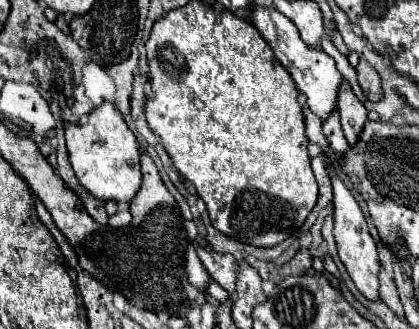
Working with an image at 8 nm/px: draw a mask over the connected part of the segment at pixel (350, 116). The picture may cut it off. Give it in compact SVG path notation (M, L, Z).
M342 78L342 88L338 88L338 112L340 112L340 118L342 118L344 136L346 136L348 144L352 146L352 144L358 142L360 128L368 120L368 110L356 98L356 94L352 92L352 86L346 78Z

